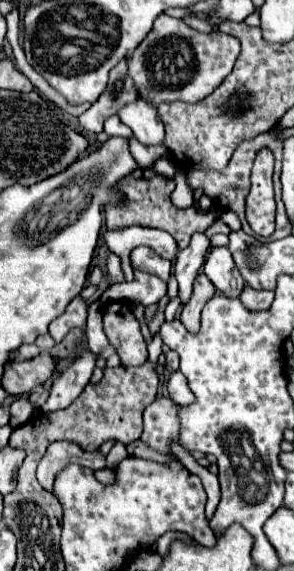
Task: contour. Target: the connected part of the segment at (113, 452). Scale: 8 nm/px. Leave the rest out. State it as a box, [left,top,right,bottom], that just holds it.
[106,441,128,469]

